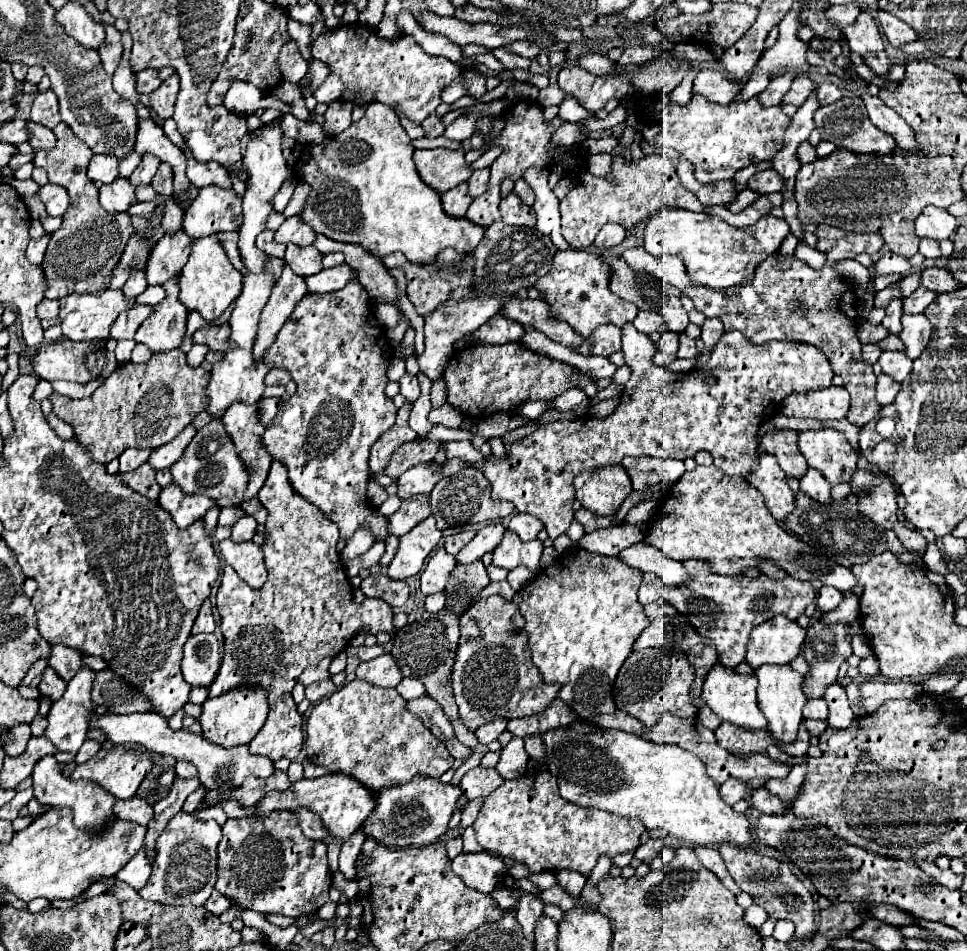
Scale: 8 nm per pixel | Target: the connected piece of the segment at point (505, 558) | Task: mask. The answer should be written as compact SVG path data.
M506 532L502 542L494 550L494 566L502 566L506 570L526 566L530 572L540 572L540 556L542 556L542 542L540 540L530 540L522 542L516 534Z

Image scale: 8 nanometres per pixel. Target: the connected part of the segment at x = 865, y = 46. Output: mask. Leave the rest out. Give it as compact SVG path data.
M862 12L856 20L854 26L848 26L842 30L844 38L850 44L850 50L858 56L868 56L868 54L878 54L884 50L884 42L880 36L880 30L874 22L874 18L866 12Z

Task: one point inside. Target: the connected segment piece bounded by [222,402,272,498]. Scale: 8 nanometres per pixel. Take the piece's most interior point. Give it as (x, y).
(241, 422)

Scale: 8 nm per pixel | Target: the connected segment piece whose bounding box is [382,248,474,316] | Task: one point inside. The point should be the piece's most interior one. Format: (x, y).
(449, 277)

